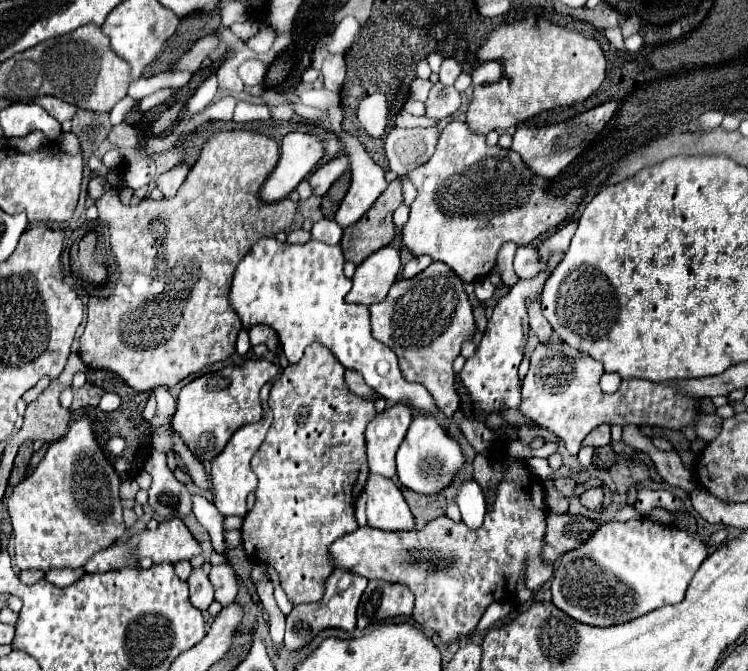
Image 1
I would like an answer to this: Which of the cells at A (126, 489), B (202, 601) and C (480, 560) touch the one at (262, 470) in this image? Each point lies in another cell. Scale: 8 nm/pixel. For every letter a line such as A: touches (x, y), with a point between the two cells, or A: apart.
A: apart
B: apart
C: touches (335, 541)

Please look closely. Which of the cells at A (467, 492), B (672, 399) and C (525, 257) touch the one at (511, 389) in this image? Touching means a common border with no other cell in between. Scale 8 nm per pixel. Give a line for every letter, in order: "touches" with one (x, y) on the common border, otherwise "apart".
A: apart
B: touches (520, 394)
C: touches (535, 277)

